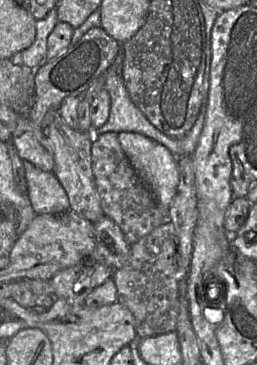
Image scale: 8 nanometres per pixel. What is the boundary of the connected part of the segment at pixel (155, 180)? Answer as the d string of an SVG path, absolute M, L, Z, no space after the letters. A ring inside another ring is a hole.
M119 132L118 140L156 202L169 209L179 183L176 156L166 146L139 133Z

